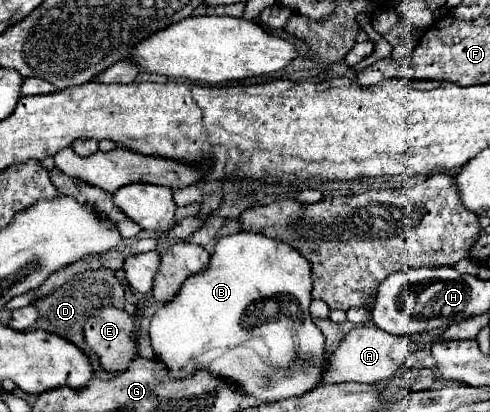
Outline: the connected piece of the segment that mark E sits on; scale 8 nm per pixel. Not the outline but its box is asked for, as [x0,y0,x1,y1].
[82,307,138,375]

